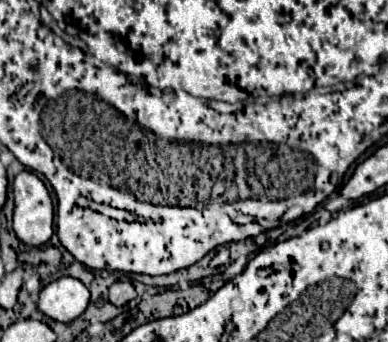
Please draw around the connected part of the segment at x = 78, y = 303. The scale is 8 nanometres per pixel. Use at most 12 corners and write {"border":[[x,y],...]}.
{"border":[[76,278],[42,288],[38,310],[52,320],[72,322],[90,302]]}

